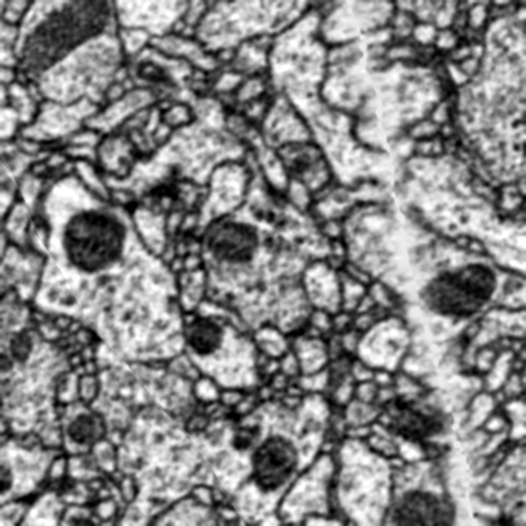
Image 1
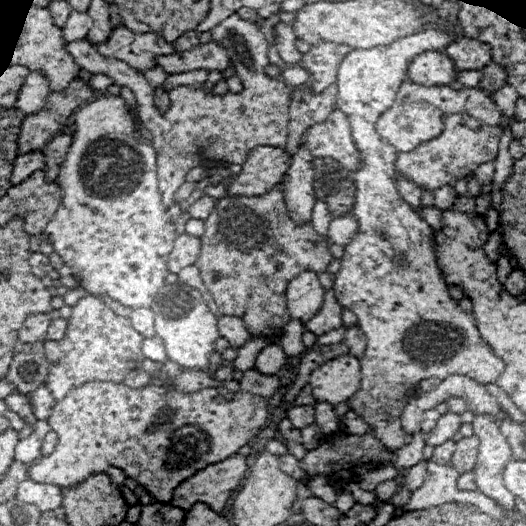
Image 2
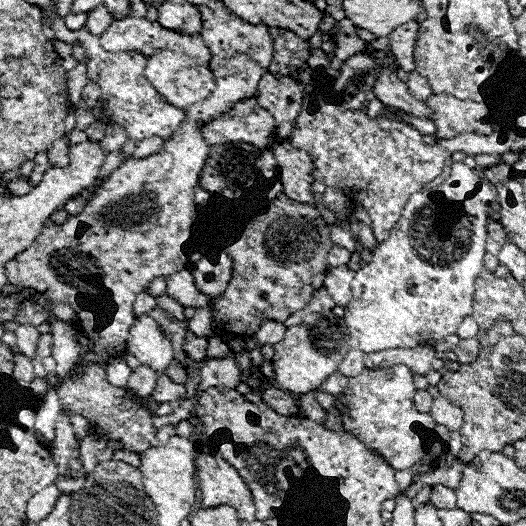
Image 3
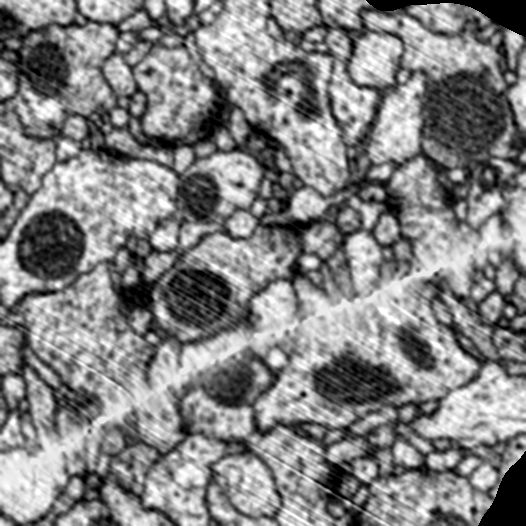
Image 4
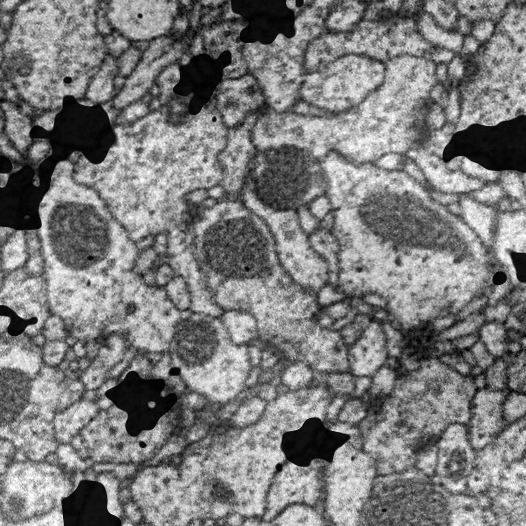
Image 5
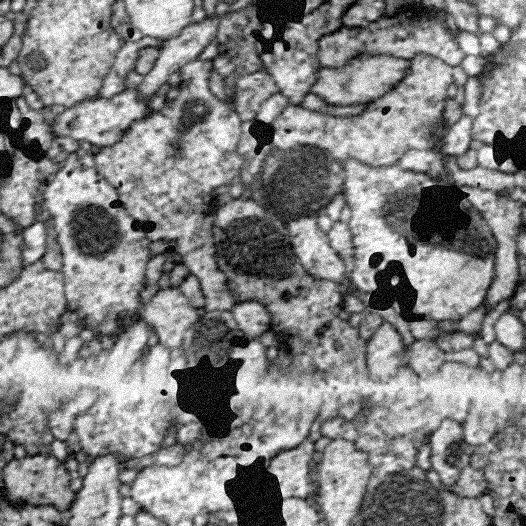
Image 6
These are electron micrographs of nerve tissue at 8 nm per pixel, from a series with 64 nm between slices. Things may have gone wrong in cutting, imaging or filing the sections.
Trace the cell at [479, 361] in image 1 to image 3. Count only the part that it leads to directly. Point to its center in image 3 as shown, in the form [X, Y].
[44, 348]

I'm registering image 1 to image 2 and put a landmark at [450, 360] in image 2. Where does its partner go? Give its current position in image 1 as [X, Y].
[482, 300]

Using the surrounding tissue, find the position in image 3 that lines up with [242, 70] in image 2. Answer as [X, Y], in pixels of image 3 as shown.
[357, 93]

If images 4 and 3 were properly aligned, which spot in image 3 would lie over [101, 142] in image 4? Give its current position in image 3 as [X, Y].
[436, 346]

